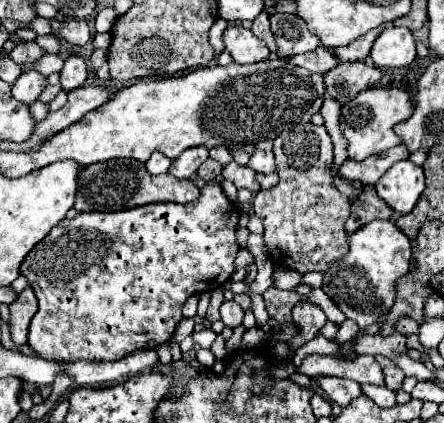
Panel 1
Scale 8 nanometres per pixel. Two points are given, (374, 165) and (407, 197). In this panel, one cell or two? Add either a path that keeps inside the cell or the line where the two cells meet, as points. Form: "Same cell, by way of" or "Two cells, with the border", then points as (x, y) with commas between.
Two cells, with the border (372, 189), (379, 181), (379, 178), (393, 164), (408, 159)

